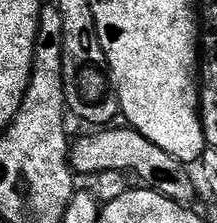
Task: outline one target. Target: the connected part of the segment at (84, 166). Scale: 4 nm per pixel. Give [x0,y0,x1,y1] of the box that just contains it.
[71,126,195,205]

